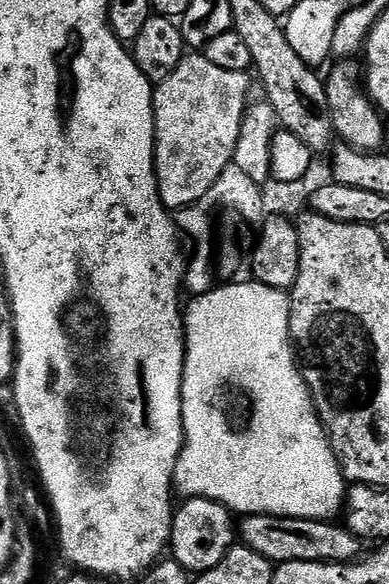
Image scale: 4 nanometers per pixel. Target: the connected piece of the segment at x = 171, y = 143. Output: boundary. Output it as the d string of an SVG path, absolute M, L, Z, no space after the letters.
M187 54L183 56L180 66L176 66L176 70L172 70L170 77L161 81L154 88L154 177L158 179L158 197L167 210L179 210L190 205L197 205L208 194L209 188L220 178L220 174L224 173L225 168L232 163L237 139L240 138L242 120L247 112L248 100L246 100L246 95L250 92L250 78L244 72L220 70L220 66L212 66L212 62L208 62L205 55Z

